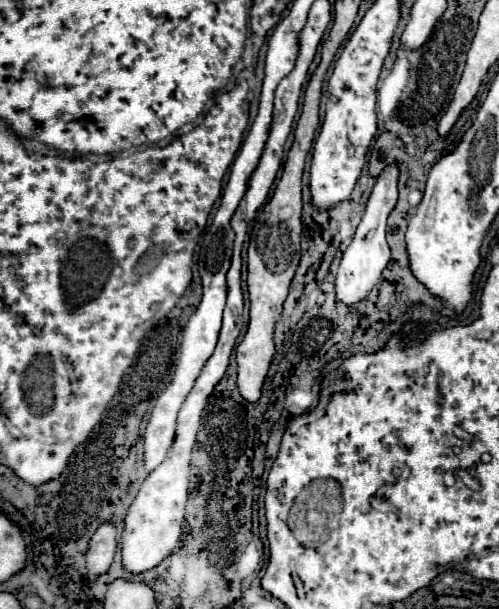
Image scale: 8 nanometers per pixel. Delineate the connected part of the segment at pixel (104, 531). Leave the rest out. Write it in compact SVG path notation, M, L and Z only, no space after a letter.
M105 521L99 525L99 529L89 541L89 549L85 555L89 573L99 575L109 571L115 551L117 551L117 527L113 521Z

